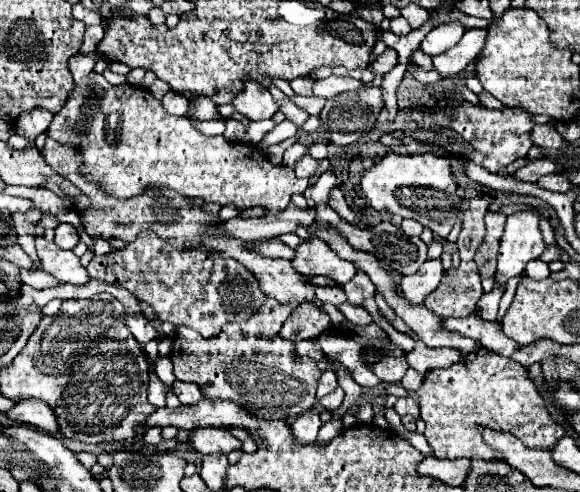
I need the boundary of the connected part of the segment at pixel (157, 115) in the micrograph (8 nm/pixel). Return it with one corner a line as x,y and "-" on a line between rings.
78,53
68,61
68,69
74,77
74,89
62,111
54,115
46,133
58,143
74,145
84,157
84,163
80,165
80,175
96,183
108,195
116,199
128,199
134,195
142,195
148,189
172,189
184,197
200,197
204,203
236,205
238,209
264,207
266,215
276,215
290,205
292,193
306,191
308,179
298,179
294,169
286,165
270,163
260,145
232,143
226,141
222,135
202,135
190,125
186,117
166,113
160,101
152,97
148,89
130,83
110,85
102,75
94,71
96,61
98,53

